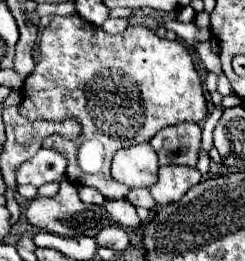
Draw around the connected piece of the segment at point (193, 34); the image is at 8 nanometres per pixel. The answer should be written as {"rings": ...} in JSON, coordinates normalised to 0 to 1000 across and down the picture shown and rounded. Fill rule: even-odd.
{"rings":[[[686,77],[669,100],[678,100],[678,115],[718,123],[727,146],[759,153],[759,161],[784,169],[784,176],[792,176],[808,153],[816,153],[816,161],[849,161],[849,153],[865,146],[865,123],[857,123],[849,107],[808,107],[808,100],[784,92],[784,84],[751,92],[751,84],[727,84],[727,77]]]}

